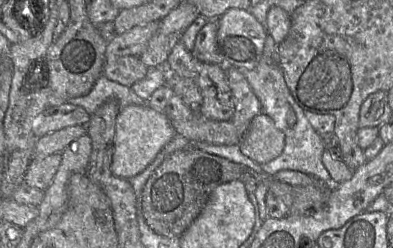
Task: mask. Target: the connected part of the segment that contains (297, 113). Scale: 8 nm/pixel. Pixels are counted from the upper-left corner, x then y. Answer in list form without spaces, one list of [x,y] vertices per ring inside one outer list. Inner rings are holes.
[[[268,34],[259,63],[252,69],[240,69],[252,91],[257,96],[263,114],[268,115],[275,126],[285,135],[284,150],[274,160],[260,164],[262,174],[274,176],[281,170],[291,170],[310,175],[325,183],[331,182],[331,175],[325,168],[322,157],[326,150],[322,136],[312,127],[305,110],[295,101],[284,80],[283,70],[278,62],[278,46]]]

